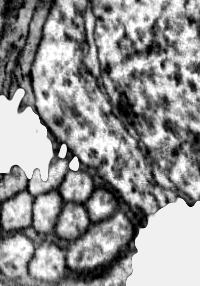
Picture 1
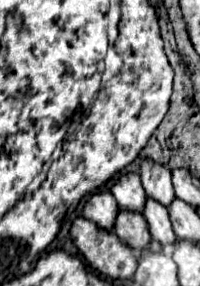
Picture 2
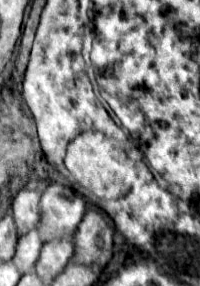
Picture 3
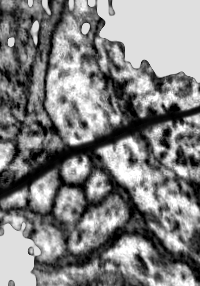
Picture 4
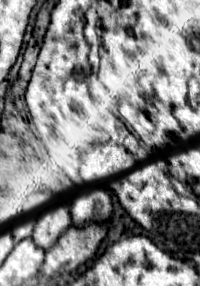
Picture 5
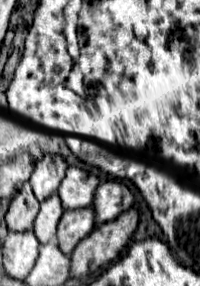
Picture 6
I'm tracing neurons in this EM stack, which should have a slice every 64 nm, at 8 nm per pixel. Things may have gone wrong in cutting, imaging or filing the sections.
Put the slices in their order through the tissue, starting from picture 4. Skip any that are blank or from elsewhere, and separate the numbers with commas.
4, 1, 2, 6, 5, 3

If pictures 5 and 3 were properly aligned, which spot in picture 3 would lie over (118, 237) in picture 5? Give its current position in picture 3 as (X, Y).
(123, 261)

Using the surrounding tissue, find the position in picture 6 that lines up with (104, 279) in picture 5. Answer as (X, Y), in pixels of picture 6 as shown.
(124, 283)

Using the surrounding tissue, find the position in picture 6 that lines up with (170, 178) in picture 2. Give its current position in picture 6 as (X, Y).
(38, 160)

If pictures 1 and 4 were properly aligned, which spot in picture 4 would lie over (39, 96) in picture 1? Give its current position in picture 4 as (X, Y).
(48, 112)

